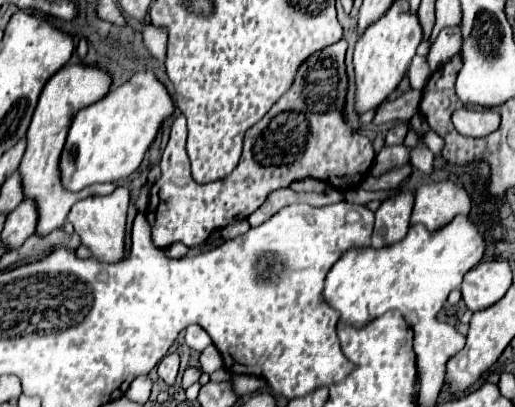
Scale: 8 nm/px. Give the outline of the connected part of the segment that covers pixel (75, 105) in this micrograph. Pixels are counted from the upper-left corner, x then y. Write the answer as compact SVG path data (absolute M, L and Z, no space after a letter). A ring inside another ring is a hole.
M78 63L62 67L44 85L44 91L40 95L32 123L28 127L28 133L26 133L28 147L26 147L24 159L22 159L20 169L18 169L22 175L22 183L24 183L24 195L34 197L38 211L40 211L38 229L36 229L38 235L48 235L50 231L62 227L70 207L78 199L88 197L88 193L72 193L72 191L62 187L60 153L62 153L62 147L66 143L66 135L68 135L68 127L70 127L72 117L80 109L100 101L110 91L110 85L112 85L112 75L106 69L102 69L98 65L78 65Z

